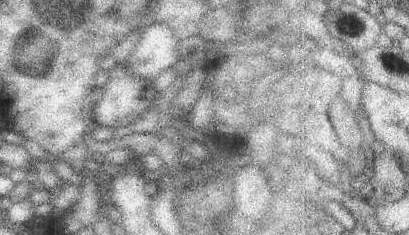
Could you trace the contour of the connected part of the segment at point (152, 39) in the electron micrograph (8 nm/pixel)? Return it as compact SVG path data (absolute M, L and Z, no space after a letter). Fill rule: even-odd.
M151 24L127 60L129 72L133 72L139 80L155 84L165 70L177 64L177 44L175 32L169 26Z

